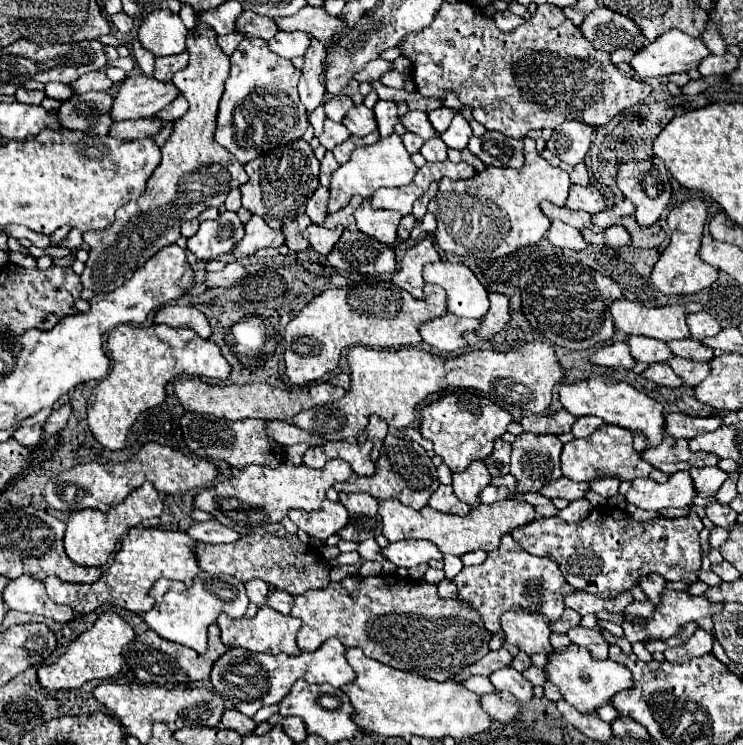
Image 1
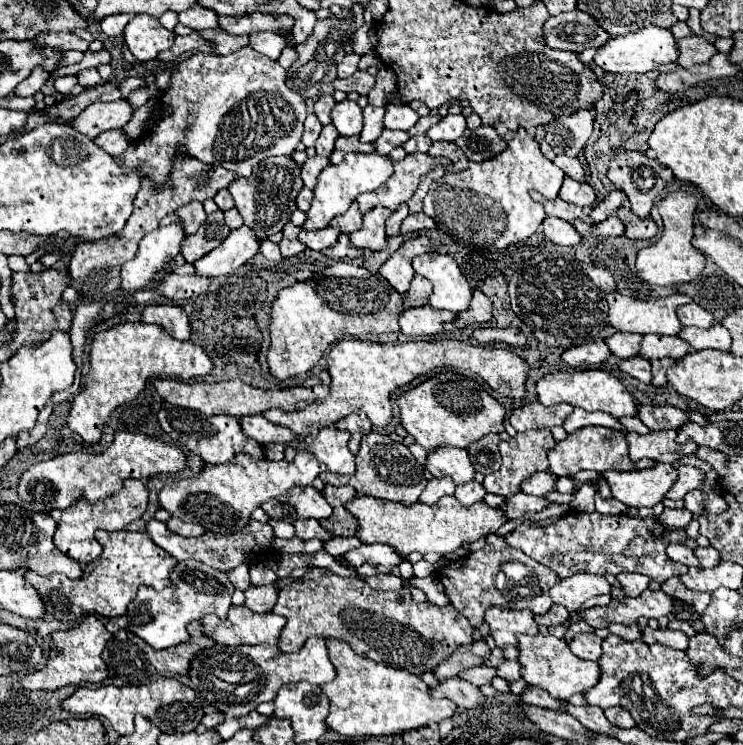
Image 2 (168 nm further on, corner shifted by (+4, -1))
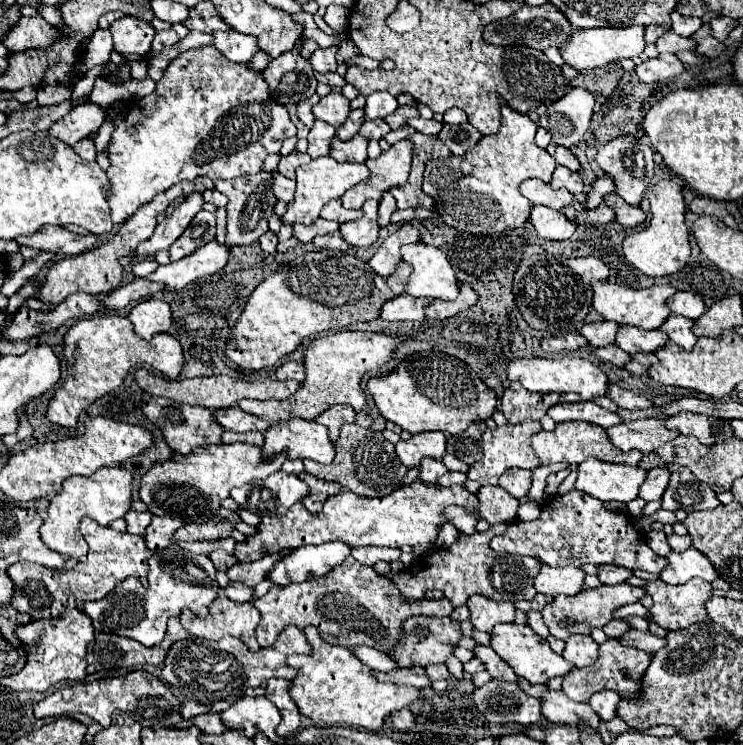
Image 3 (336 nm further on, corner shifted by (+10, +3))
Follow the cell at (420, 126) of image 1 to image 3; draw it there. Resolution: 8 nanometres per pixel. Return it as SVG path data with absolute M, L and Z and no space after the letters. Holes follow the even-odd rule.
M374 92L370 96L366 96L366 120L376 120L376 118L386 118L392 112L396 112L398 108L398 100L388 94L388 92Z

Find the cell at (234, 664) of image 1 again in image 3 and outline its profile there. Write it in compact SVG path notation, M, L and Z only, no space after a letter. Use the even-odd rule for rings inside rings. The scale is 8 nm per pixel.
M288 626L276 640L274 646L262 648L260 652L252 652L238 638L224 636L218 642L210 642L204 638L178 640L170 650L162 666L162 680L168 682L170 690L178 694L178 698L194 698L208 706L214 712L228 710L238 698L244 696L246 688L266 686L270 678L286 678L292 680L296 676L296 668L288 666L286 660L292 654L310 654L312 646L308 646L304 632L296 626Z

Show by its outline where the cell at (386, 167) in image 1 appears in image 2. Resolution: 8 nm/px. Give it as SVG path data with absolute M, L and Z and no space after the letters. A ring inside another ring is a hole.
M378 152L366 156L366 154L346 154L342 164L328 164L316 178L316 188L314 188L314 198L310 208L306 210L306 222L304 230L322 230L330 224L330 220L338 214L344 214L348 206L356 200L358 194L362 192L372 192L380 188L390 174L394 172L392 160L388 156L378 156Z

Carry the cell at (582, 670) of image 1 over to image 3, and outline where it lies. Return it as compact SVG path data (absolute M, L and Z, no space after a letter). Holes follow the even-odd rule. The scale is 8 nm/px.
M498 624L492 632L492 648L498 652L498 656L502 660L506 660L510 664L510 668L524 680L532 682L532 684L548 684L550 678L564 678L570 670L572 664L566 662L560 654L556 654L548 640L538 636L528 624Z

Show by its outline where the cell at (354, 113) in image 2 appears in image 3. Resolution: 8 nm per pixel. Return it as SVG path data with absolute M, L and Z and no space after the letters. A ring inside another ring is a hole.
M330 92L312 108L312 112L318 120L324 120L336 128L336 126L342 126L344 118L348 118L350 114L350 100L344 98L342 94Z

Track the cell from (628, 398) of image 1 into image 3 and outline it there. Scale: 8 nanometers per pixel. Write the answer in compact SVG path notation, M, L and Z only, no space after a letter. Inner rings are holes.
M518 358L508 366L508 378L520 382L526 390L536 394L552 394L552 392L574 392L580 394L582 400L594 400L596 396L608 394L608 376L590 360L584 358Z

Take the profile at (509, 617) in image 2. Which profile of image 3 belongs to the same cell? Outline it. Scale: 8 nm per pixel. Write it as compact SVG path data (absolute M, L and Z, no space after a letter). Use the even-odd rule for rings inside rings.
M472 596L466 606L470 608L470 622L476 630L492 632L496 624L510 624L514 622L516 608L512 602L496 602L486 596Z

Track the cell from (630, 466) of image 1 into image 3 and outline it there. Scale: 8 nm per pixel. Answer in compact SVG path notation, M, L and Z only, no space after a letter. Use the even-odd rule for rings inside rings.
M562 422L556 424L554 432L538 432L532 438L532 448L538 454L542 464L552 464L552 462L568 462L572 466L584 462L586 458L594 456L602 462L612 462L612 464L626 464L626 466L638 466L642 460L642 454L638 450L630 452L620 452L608 438L608 432L602 426L590 424L590 422Z

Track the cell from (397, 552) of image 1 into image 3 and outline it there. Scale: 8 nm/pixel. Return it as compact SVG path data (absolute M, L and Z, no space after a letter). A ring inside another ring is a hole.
M326 542L318 546L300 546L290 556L280 560L272 570L270 578L274 584L286 586L292 582L304 582L310 576L324 576L334 570L352 554L350 546L344 542Z

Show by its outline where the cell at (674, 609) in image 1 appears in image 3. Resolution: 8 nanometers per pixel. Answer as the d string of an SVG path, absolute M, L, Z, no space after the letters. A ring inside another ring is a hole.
M628 582L616 584L616 586L586 588L576 596L556 596L552 604L544 606L542 616L544 616L544 622L546 622L552 636L556 636L560 640L568 640L568 636L572 636L572 634L590 634L590 630L594 626L602 628L606 622L612 620L612 616L618 608L622 608L626 604L640 602L642 596L646 596L646 592L642 588L628 584Z

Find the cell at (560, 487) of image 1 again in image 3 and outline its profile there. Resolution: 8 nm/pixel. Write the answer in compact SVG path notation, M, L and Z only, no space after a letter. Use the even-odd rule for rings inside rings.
M510 468L500 476L498 486L508 490L516 498L524 498L528 494L528 486L532 486L532 470Z

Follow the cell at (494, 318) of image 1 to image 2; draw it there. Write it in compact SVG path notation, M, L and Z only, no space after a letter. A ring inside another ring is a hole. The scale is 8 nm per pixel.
M474 290L472 300L470 300L470 308L464 310L462 314L458 314L452 324L456 328L484 326L490 318L492 318L492 302L490 302L490 298L486 294L482 294L480 290Z

